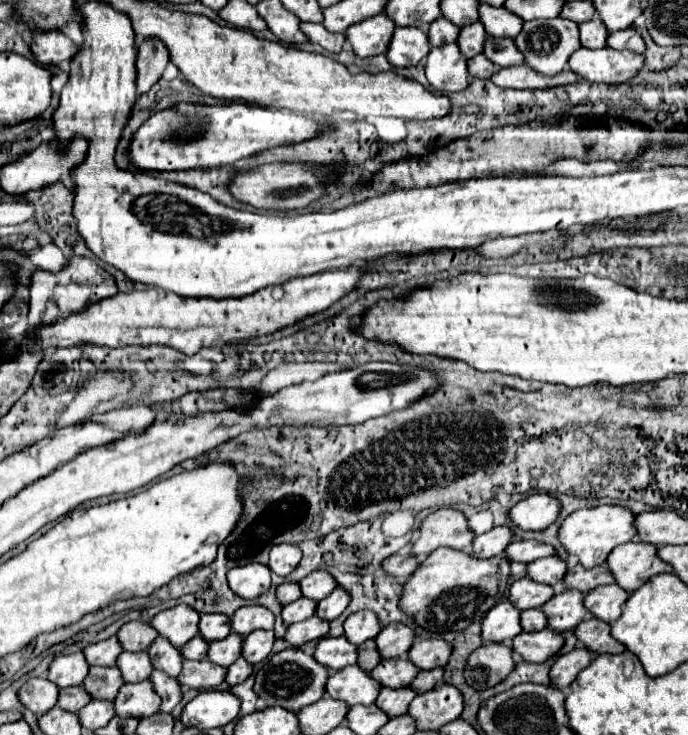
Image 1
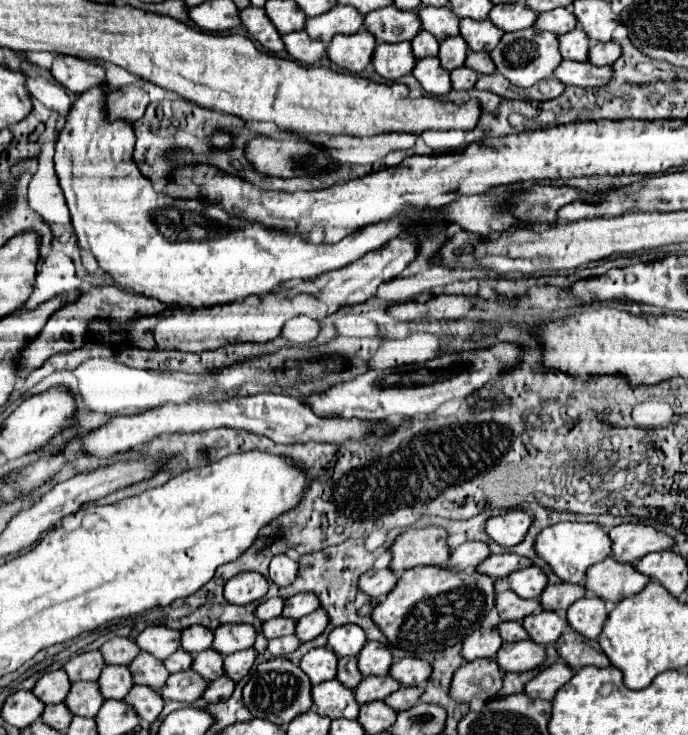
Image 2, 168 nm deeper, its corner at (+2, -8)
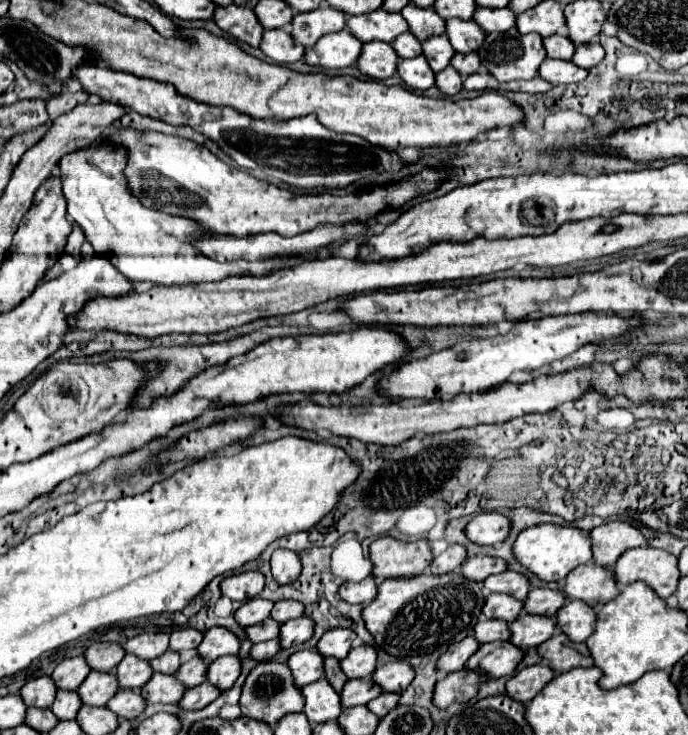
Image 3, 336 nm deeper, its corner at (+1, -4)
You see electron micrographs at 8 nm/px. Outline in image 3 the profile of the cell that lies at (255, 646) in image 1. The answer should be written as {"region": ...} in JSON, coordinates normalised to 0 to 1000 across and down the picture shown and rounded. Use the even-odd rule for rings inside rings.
{"region":[[[321,893],[304,903],[301,925],[321,939],[333,939],[347,922],[347,917],[350,917],[350,898],[344,893]]]}

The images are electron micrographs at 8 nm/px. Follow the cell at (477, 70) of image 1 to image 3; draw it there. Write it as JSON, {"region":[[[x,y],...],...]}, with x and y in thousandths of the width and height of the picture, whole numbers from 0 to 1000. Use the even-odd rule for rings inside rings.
{"region":[[[650,90],[647,95],[641,95],[641,98],[632,103],[632,109],[635,109],[635,117],[638,117],[647,128],[653,128],[653,131],[667,128],[667,125],[673,122],[673,103],[670,103],[661,93],[656,93],[656,90]]]}

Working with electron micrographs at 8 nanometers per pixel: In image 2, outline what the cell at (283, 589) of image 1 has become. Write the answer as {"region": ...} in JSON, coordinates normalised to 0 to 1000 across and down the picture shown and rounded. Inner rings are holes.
{"region":[[[392,814],[392,816],[384,816],[384,819],[375,822],[375,827],[369,830],[369,838],[375,844],[387,846],[387,844],[395,844],[395,841],[407,838],[410,827],[413,827],[413,816],[410,814]]]}

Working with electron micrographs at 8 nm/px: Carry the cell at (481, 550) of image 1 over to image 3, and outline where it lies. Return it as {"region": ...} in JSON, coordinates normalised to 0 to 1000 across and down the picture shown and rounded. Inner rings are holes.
{"region":[[[656,740],[647,751],[629,759],[624,776],[629,781],[650,781],[658,776],[667,776],[676,762],[679,762],[679,746],[673,740]]]}

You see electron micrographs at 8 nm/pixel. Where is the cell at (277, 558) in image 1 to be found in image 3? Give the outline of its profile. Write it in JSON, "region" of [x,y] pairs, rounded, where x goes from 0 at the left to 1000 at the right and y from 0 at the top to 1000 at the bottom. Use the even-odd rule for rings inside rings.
{"region":[[[400,748],[394,756],[394,778],[403,795],[423,795],[438,781],[435,756],[426,748]]]}

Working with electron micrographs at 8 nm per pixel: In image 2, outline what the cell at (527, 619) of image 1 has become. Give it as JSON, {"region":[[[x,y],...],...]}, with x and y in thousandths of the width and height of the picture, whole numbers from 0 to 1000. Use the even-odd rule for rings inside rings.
{"region":[[[727,846],[718,857],[727,863],[727,868],[733,873],[753,873],[753,871],[767,868],[767,863],[762,860],[756,846]]]}

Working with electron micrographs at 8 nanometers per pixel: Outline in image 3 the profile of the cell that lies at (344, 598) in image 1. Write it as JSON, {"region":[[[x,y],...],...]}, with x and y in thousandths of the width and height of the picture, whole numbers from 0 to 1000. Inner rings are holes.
{"region":[[[446,838],[414,846],[408,852],[408,863],[406,863],[408,865],[408,882],[423,882],[423,879],[446,873],[455,865],[455,854],[458,854],[458,849]]]}

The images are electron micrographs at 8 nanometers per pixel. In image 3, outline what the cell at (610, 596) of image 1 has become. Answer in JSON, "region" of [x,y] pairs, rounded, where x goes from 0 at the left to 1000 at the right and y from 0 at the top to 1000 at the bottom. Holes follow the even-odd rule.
{"region":[[[827,816],[810,833],[810,849],[818,863],[824,863],[833,873],[850,873],[865,854],[868,833],[856,827],[856,822],[844,822],[844,816]]]}

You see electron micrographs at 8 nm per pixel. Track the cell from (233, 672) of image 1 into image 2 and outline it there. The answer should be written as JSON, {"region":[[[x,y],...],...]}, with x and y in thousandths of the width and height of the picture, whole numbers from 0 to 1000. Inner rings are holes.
{"region":[[[320,920],[320,922],[314,922],[311,928],[302,931],[302,936],[297,939],[294,950],[302,958],[305,955],[323,955],[323,952],[328,952],[337,944],[337,939],[340,939],[340,928],[331,925],[331,920]]]}

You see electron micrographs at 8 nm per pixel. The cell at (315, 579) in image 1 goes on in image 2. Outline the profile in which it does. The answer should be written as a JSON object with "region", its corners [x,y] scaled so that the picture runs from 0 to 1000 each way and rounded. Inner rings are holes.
{"region":[[[430,808],[430,811],[424,811],[424,814],[419,814],[413,819],[410,838],[424,841],[424,844],[436,844],[436,841],[442,841],[445,835],[451,835],[451,833],[456,833],[462,827],[465,827],[465,816],[459,816],[459,811]]]}

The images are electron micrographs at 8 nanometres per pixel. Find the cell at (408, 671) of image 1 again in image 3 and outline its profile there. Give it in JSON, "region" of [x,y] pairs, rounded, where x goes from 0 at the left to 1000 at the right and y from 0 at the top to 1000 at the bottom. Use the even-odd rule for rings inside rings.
{"region":[[[528,922],[504,925],[504,931],[499,933],[499,941],[496,941],[499,963],[536,958],[551,944],[554,944],[554,936],[548,936],[548,931],[542,931],[542,925],[528,925]]]}

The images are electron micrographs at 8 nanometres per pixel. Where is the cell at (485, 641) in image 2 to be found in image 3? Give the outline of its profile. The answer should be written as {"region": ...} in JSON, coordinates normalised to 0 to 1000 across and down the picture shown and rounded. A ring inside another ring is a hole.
{"region":[[[682,865],[679,876],[682,876],[682,882],[676,882],[676,871],[670,871],[664,876],[656,876],[644,887],[644,893],[635,901],[638,917],[653,917],[653,914],[664,914],[664,912],[676,909],[682,893],[688,893],[688,887],[693,887],[693,882],[696,882],[696,873],[690,871],[690,865]]]}

